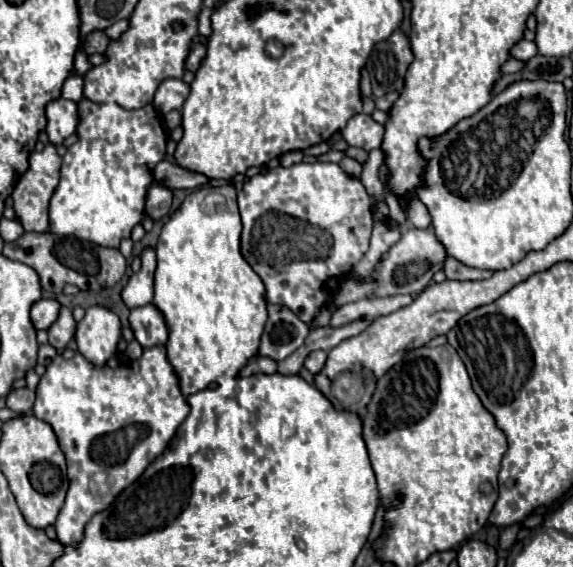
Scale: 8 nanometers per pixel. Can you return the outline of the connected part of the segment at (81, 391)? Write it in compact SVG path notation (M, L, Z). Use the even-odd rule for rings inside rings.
M165 345L149 347L139 359L117 369L95 367L81 353L71 359L57 355L35 393L33 413L53 427L67 457L69 491L55 521L57 539L77 547L89 519L105 511L163 453L189 407Z

